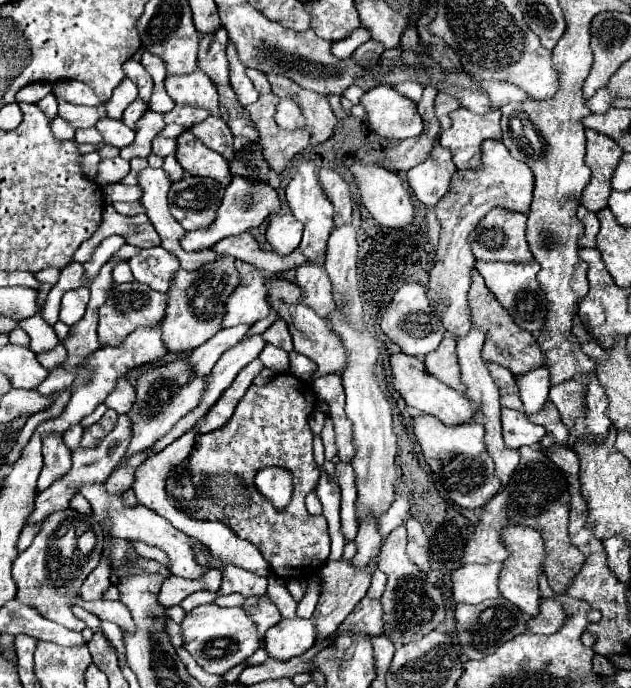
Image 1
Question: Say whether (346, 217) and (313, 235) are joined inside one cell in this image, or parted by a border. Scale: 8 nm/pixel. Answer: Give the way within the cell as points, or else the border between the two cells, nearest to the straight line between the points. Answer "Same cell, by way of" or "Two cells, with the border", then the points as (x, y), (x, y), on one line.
Two cells, with the border (318, 170), (319, 183), (321, 184), (322, 190), (326, 193), (328, 200), (330, 200), (330, 202), (333, 204), (335, 210), (333, 217), (334, 227)

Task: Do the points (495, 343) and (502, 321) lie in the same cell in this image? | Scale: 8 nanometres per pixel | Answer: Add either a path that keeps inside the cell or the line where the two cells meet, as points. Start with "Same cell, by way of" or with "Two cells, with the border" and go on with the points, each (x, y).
Same cell, by way of (504, 329)

